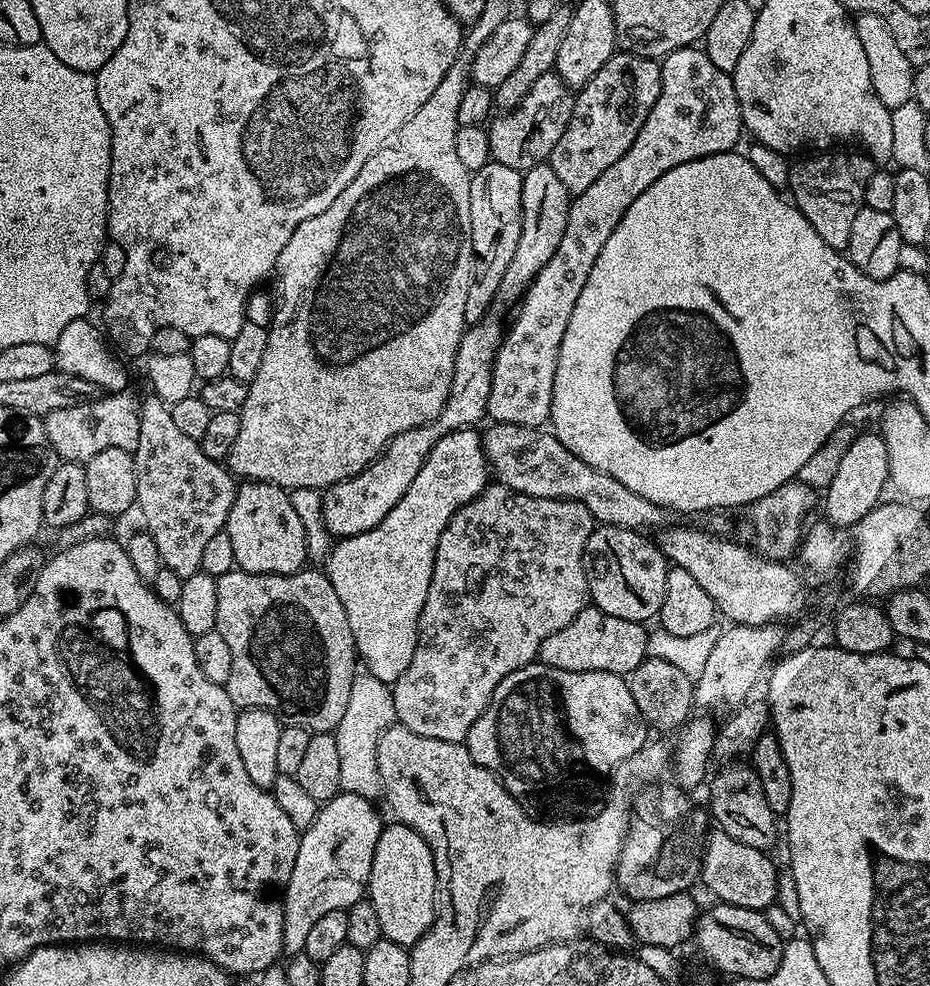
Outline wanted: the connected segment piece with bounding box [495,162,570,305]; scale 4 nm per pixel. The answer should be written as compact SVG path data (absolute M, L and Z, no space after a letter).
M545 162L534 166L528 172L523 173L522 182L522 214L520 215L520 225L522 234L518 234L518 246L514 249L514 258L510 258L510 266L506 266L506 274L502 274L502 282L496 291L495 303L515 305L520 297L524 295L525 288L530 286L530 282L554 258L554 250L558 250L558 242L562 242L562 234L566 234L566 218L568 217L568 205L570 194L566 186L562 186L562 181L558 179L558 174L554 174L551 164Z

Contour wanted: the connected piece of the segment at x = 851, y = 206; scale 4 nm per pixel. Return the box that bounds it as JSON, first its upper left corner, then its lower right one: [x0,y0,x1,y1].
[788,150,874,250]

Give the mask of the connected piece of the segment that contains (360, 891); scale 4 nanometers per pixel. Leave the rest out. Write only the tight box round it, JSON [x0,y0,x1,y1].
[284,790,385,954]

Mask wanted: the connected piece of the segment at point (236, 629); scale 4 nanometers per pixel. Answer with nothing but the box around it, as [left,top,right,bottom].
[216,570,358,734]

